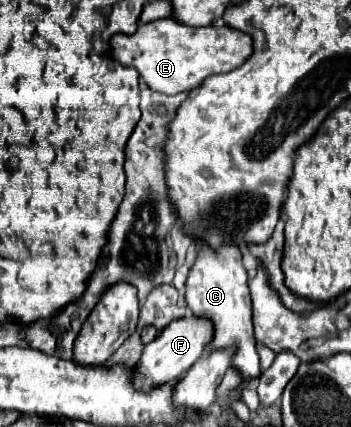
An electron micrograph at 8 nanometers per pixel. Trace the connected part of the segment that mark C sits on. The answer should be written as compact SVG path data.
M201 245L195 265L187 277L185 299L189 311L195 317L203 317L213 323L213 341L209 343L209 351L235 347L231 367L241 373L243 381L257 379L261 375L261 367L255 349L251 325L251 297L247 287L247 271L241 263L241 251L235 245L221 245L217 251L213 251L209 245Z

